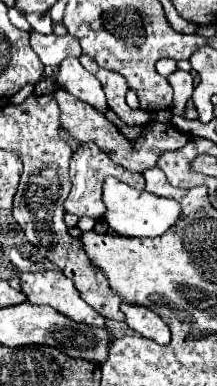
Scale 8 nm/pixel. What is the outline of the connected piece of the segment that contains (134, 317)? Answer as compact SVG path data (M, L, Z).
M122 303L122 311L126 315L126 325L134 329L138 335L154 339L160 345L168 345L170 329L154 311L142 305L126 305L126 303Z

